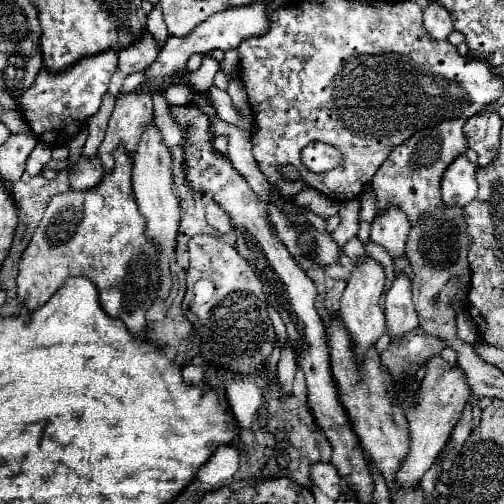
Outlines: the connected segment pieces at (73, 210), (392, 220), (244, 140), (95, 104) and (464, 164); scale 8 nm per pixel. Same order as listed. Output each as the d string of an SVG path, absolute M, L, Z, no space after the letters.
M116 147L114 151L114 169L104 175L100 187L90 191L68 191L54 195L48 203L42 221L38 223L28 247L24 249L18 263L18 297L28 311L36 311L42 307L68 277L86 277L90 279L98 293L100 305L110 317L120 317L132 335L140 335L146 327L146 311L154 303L158 293L158 261L156 261L156 245L144 239L146 219L138 213L134 193L132 193L132 161L126 155L124 147Z
M388 209L380 217L374 219L370 241L382 245L392 259L406 257L406 239L408 239L410 223L400 209Z
M212 117L212 133L216 135L228 135L230 137L230 161L232 165L246 177L248 185L252 187L254 193L258 193L260 199L270 201L268 195L268 181L264 181L264 175L260 173L256 159L252 157L252 141L250 141L250 133L224 123L218 117Z
M108 49L100 55L94 57L86 57L82 61L78 61L76 65L72 65L72 69L68 69L66 73L48 73L46 69L42 69L36 77L36 81L32 83L32 87L28 87L22 95L20 95L20 105L22 105L22 113L30 125L30 129L34 131L34 135L48 143L48 145L66 145L68 141L72 141L72 137L80 131L80 127L84 125L84 121L94 115L102 103L104 93L108 91L108 83L110 77L116 71L116 51Z
M460 155L442 177L442 199L448 205L466 207L478 191L476 185L476 165L470 163L464 155Z

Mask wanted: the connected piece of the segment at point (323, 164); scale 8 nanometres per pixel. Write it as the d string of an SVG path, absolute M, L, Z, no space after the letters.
M314 141L302 149L302 161L310 171L328 171L340 163L340 149Z

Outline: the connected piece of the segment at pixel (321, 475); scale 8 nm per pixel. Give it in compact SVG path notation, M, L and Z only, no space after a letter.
M320 461L312 463L310 465L310 481L314 487L318 487L330 499L336 499L342 493L340 475L332 463L320 463Z

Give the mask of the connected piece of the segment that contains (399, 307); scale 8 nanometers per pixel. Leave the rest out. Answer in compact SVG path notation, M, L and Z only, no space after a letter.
M400 273L386 293L384 315L390 339L400 339L418 327L418 315L412 305L412 283L406 273Z

